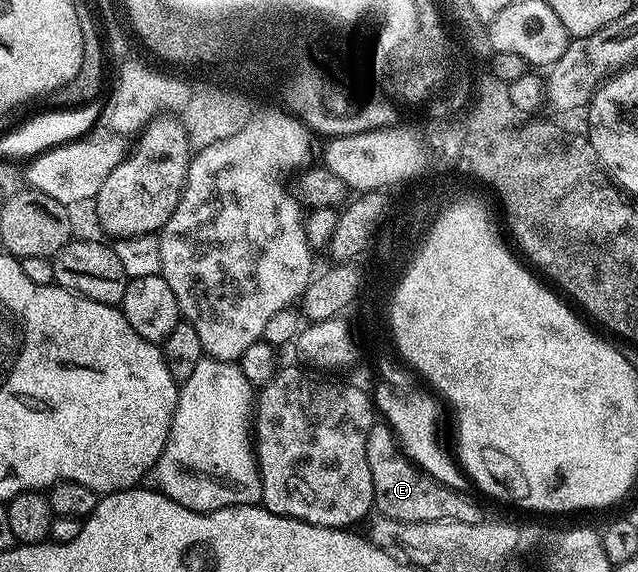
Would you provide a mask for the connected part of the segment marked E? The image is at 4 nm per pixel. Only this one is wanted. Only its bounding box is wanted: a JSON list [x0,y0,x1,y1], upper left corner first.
[367,421,482,523]

